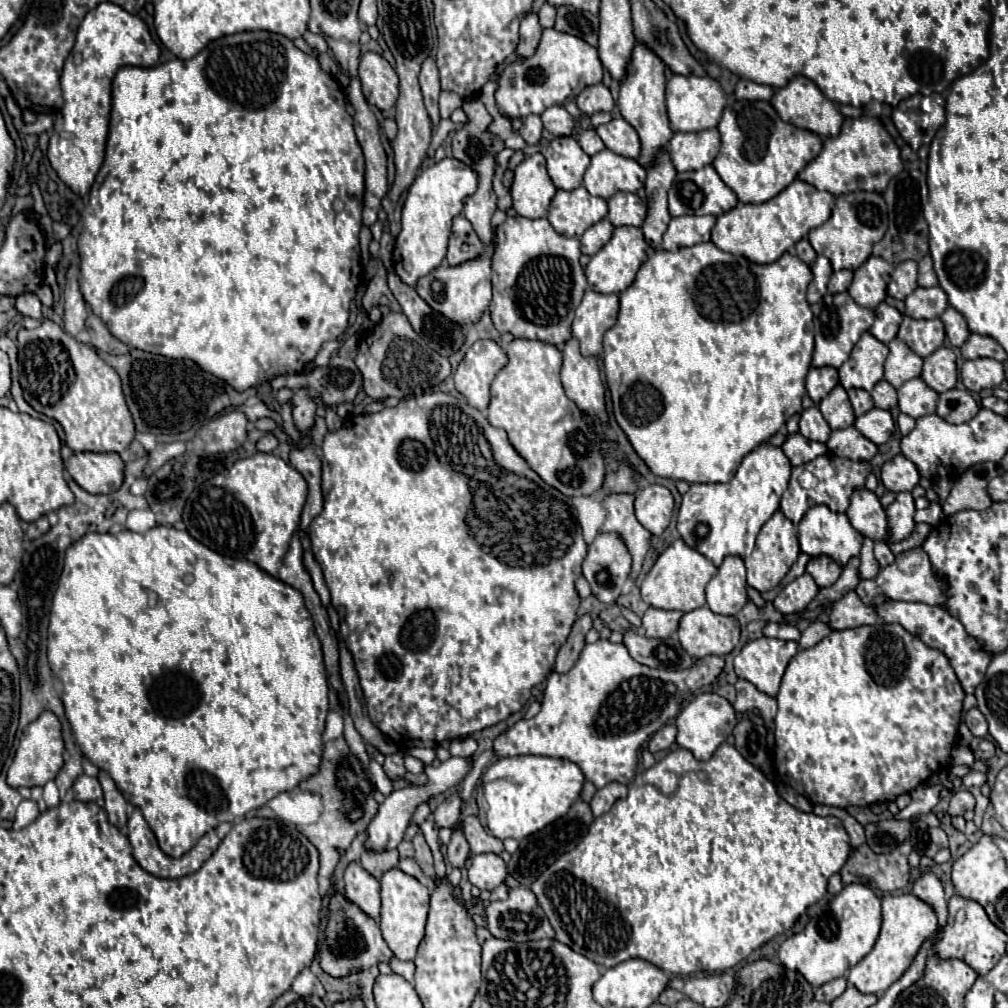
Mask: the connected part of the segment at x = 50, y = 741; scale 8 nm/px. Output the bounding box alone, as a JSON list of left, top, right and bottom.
[8,712,64,788]

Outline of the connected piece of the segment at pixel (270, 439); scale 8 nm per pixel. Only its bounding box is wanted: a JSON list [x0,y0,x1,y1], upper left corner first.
[256,434,278,452]

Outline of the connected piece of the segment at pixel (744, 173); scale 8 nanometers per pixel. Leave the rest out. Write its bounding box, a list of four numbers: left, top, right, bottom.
[714,102,822,204]

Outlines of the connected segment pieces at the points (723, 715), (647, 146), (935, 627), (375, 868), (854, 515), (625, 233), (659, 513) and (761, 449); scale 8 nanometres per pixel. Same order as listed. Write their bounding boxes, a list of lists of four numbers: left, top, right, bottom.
[[676,692,736,760],[618,42,672,166],[876,602,992,694],[360,850,398,878],[846,488,886,540],[586,226,648,294],[636,484,674,536],[678,444,790,566]]

